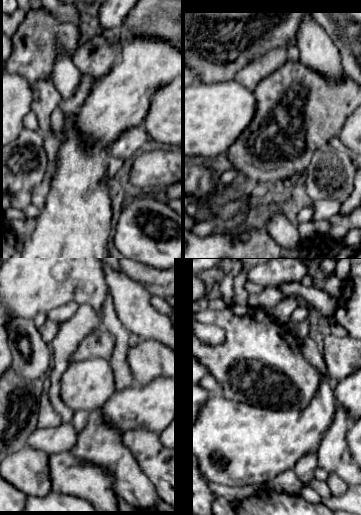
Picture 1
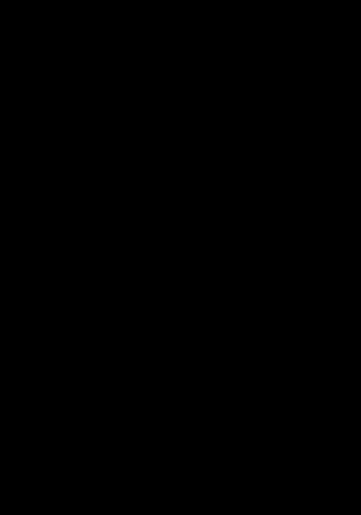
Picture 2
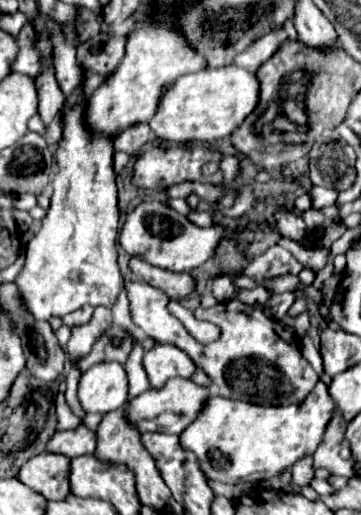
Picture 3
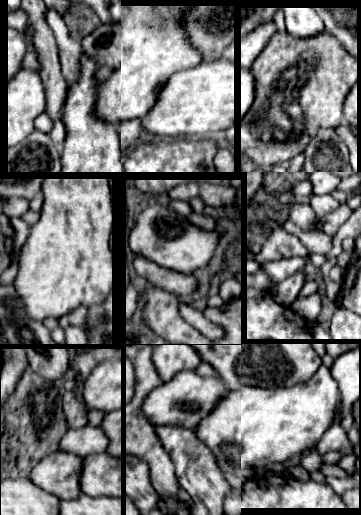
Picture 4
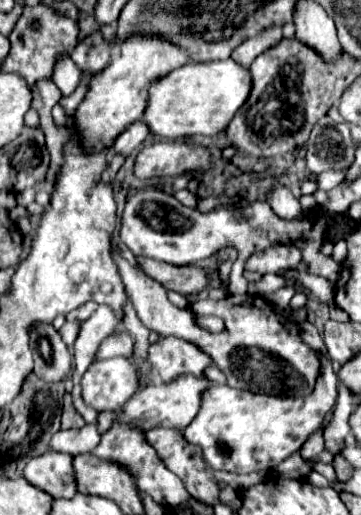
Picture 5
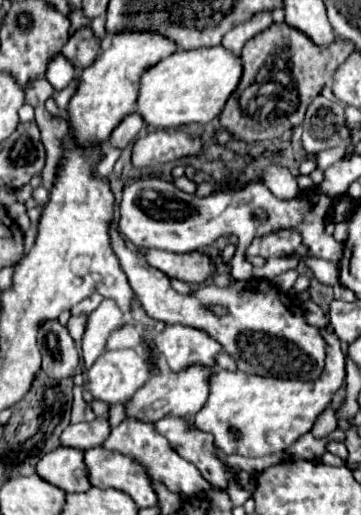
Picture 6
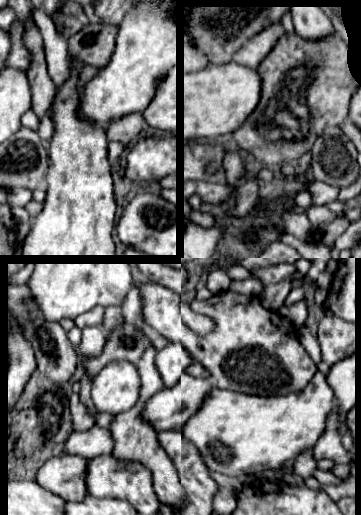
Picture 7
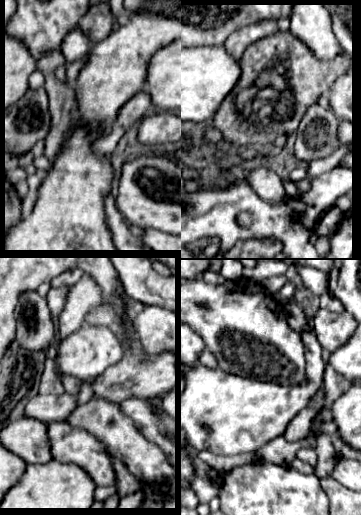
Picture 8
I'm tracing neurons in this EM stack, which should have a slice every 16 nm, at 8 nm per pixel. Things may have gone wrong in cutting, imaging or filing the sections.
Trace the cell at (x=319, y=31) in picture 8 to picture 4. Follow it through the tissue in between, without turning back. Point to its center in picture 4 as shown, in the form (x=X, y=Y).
(x=302, y=20)

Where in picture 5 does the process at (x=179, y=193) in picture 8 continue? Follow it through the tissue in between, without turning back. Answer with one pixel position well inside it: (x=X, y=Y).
(x=155, y=225)

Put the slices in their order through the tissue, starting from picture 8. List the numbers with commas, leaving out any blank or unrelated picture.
8, 6, 5, 1, 3, 7, 4

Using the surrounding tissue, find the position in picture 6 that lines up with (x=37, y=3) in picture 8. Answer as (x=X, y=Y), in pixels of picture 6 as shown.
(x=19, y=36)

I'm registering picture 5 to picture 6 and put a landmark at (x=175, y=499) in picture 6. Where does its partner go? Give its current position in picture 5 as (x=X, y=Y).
(x=160, y=510)

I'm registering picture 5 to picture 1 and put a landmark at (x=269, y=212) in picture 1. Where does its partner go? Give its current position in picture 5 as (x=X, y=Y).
(x=271, y=187)

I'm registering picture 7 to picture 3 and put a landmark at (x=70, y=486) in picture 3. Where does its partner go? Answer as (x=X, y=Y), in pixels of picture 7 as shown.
(x=87, y=488)

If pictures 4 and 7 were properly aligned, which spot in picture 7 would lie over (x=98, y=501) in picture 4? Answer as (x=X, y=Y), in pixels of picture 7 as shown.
(x=105, y=502)

